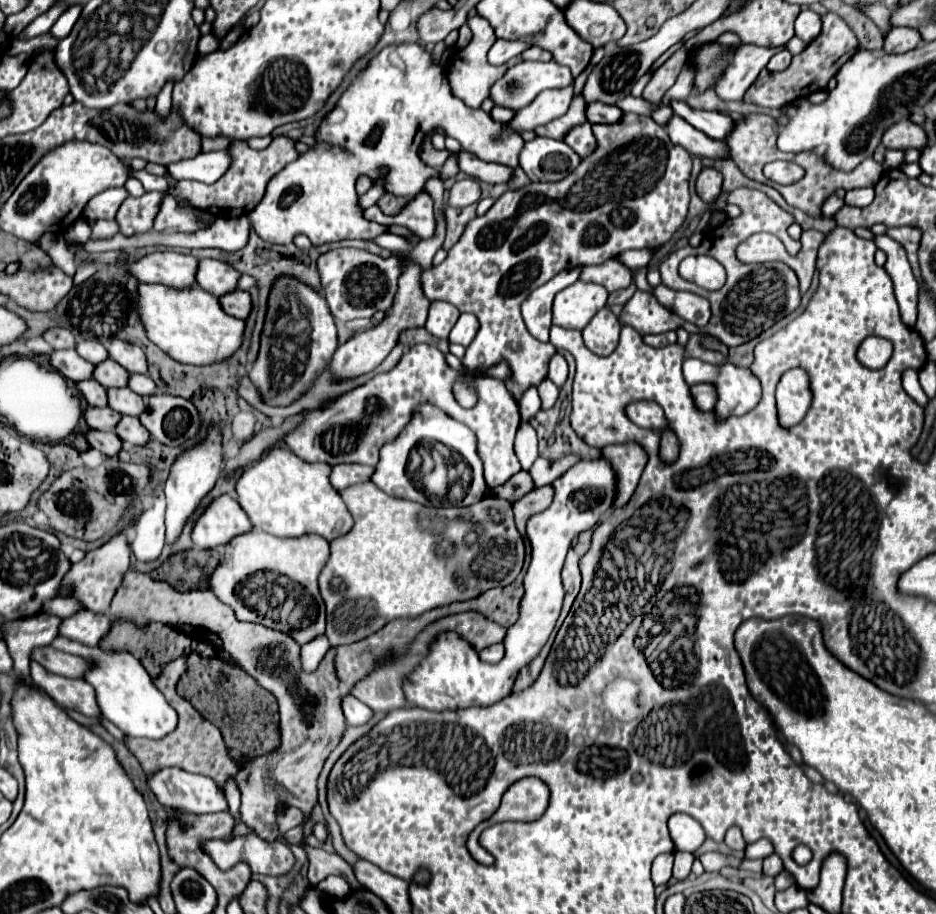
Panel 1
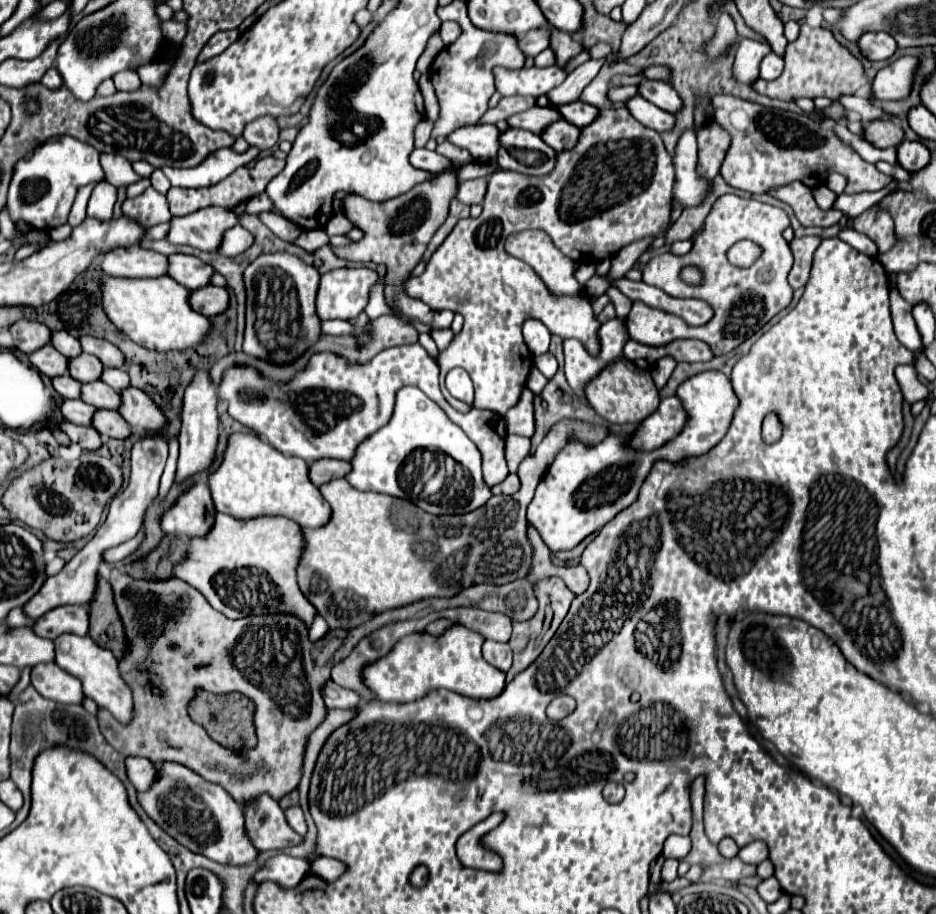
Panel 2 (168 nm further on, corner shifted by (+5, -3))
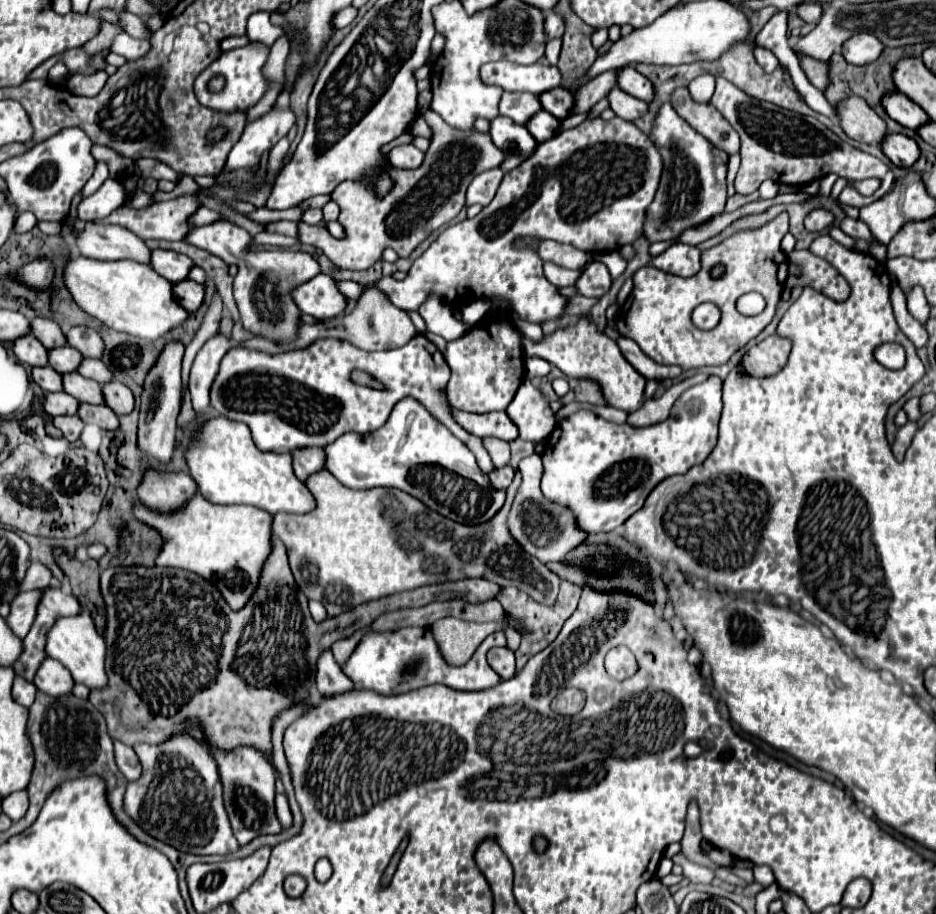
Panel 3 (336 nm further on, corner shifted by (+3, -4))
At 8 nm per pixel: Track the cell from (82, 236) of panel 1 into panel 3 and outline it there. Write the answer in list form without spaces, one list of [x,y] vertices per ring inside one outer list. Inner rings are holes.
[[[97,162],[95,166],[95,174],[89,178],[89,182],[83,188],[83,196],[91,196],[93,192],[97,192],[97,188],[109,178],[109,168],[105,162]]]

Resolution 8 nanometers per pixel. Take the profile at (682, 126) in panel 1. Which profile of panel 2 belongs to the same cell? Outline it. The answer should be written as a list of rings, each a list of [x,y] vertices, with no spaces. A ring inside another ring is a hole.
[[[635,95],[627,101],[627,109],[629,113],[639,121],[643,123],[645,127],[649,129],[655,129],[659,133],[665,133],[665,131],[671,131],[675,127],[675,117],[655,105],[651,105],[647,99],[643,99],[641,95]]]

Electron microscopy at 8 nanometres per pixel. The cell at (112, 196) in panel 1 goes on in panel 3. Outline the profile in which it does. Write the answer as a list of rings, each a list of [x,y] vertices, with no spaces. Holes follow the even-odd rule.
[[[109,178],[101,190],[97,190],[95,194],[83,198],[77,206],[77,216],[81,220],[103,220],[107,218],[113,210],[117,210],[119,206],[123,206],[127,202],[127,192],[123,186],[123,180],[117,178]]]

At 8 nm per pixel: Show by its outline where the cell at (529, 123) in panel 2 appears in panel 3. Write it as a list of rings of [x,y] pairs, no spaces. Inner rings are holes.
[[[513,92],[501,94],[499,114],[511,118],[517,124],[525,124],[537,110],[541,110],[541,104],[537,102],[535,94],[513,94]]]

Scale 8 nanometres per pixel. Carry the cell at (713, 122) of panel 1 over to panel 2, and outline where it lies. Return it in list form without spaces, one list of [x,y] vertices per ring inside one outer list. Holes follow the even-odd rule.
[[[643,79],[643,81],[639,83],[639,95],[645,97],[647,101],[651,101],[653,105],[657,105],[659,109],[669,111],[671,115],[677,113],[677,111],[683,107],[683,101],[681,101],[681,97],[675,93],[675,89],[673,89],[669,83],[663,83],[663,81]]]

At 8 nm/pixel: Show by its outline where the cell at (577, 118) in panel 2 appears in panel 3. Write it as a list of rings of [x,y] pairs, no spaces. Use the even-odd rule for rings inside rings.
[[[561,86],[547,90],[545,94],[539,94],[537,98],[539,98],[543,110],[553,114],[555,118],[563,120],[569,116],[569,110],[573,110],[573,94]]]

